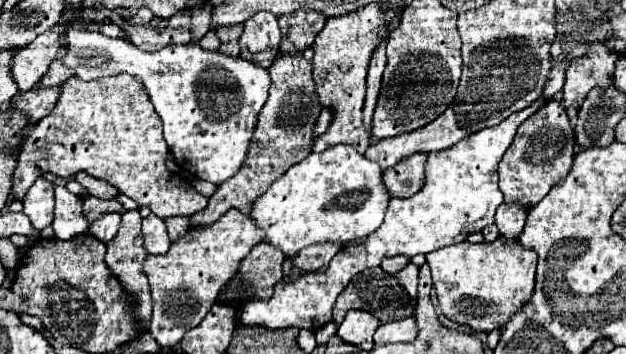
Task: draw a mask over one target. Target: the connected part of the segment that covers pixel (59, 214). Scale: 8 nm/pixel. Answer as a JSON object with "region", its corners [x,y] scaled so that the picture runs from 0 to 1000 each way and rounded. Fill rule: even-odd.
{"region":[[[101,525],[88,531],[88,616],[81,638],[94,678],[113,678],[139,650],[139,621],[129,605],[129,582],[133,565],[126,554],[113,548]]]}

